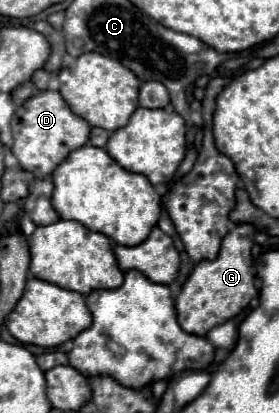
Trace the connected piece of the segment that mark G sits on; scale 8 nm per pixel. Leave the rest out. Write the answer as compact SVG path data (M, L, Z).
M237 224L225 236L219 256L215 260L201 260L199 264L195 264L191 276L187 278L175 300L179 324L181 328L185 328L185 332L205 336L213 326L223 324L225 320L237 316L257 296L253 262L251 262L253 234L255 234L255 226Z

